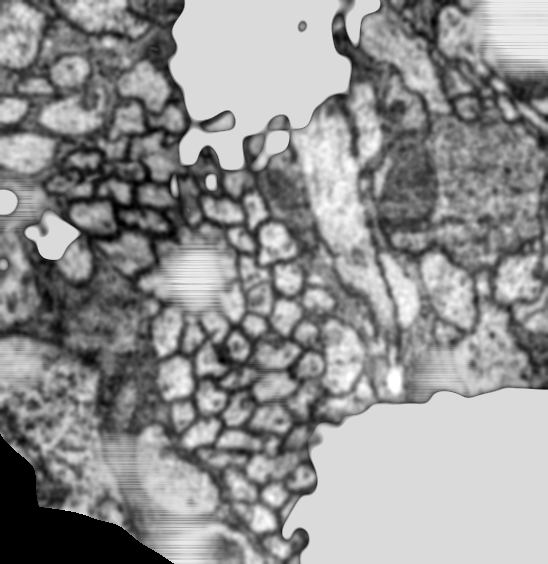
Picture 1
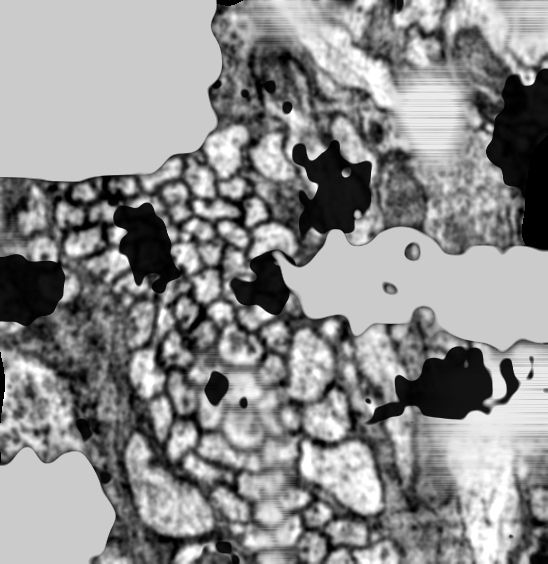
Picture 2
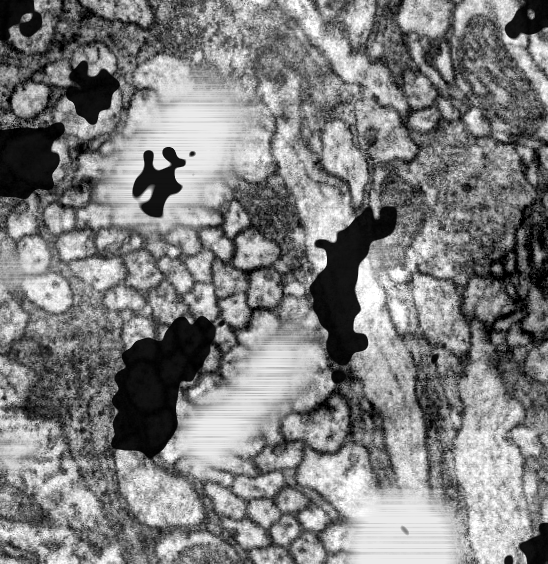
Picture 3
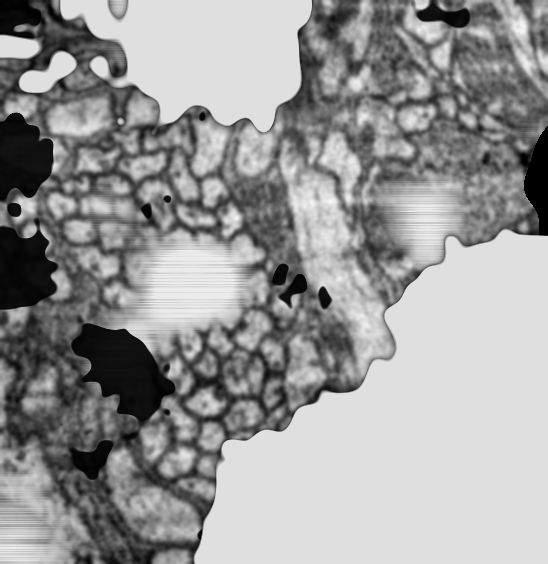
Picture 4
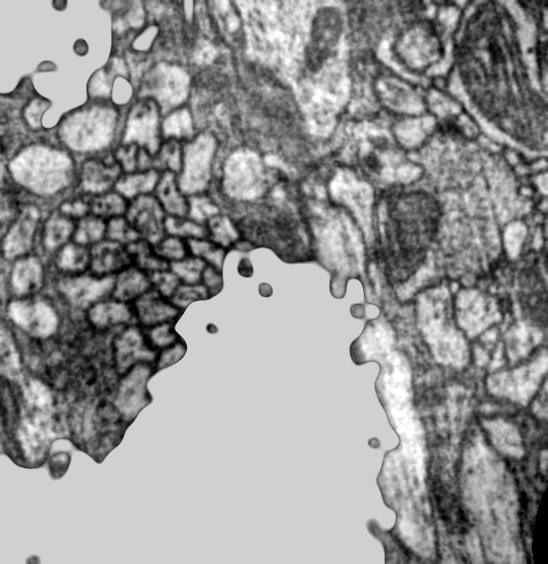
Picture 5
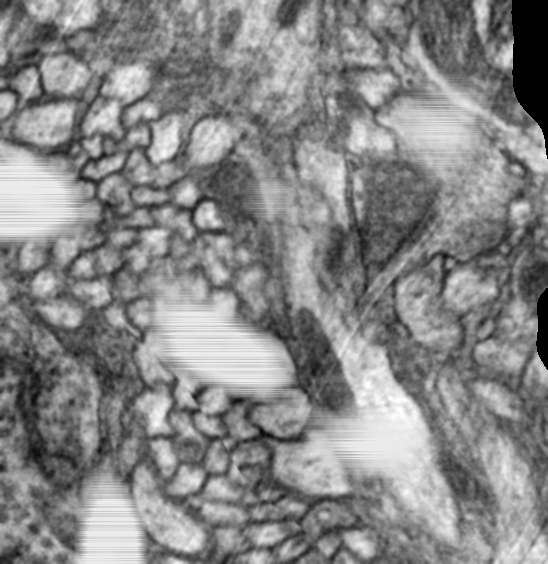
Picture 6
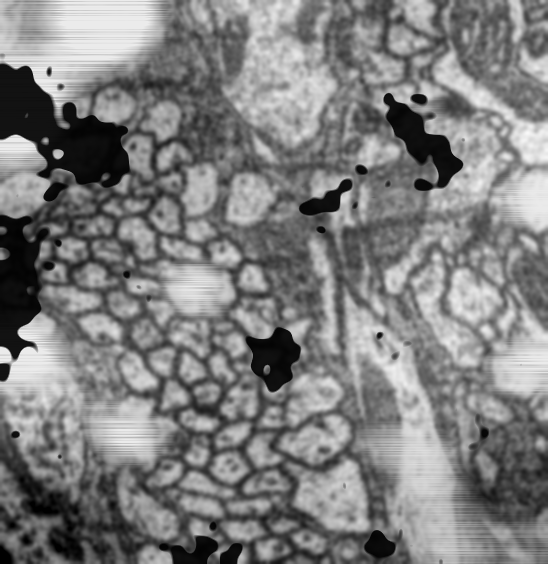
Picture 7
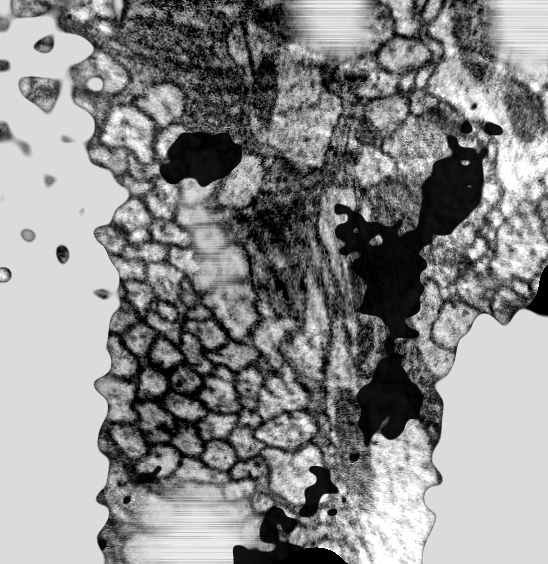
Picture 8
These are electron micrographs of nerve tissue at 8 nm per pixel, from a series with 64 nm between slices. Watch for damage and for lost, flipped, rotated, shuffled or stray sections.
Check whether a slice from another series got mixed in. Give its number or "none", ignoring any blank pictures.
none

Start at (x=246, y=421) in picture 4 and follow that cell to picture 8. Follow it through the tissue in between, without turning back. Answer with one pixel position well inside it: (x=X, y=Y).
(x=217, y=427)

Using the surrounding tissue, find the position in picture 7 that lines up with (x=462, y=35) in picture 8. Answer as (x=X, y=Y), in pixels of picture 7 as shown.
(x=466, y=39)

